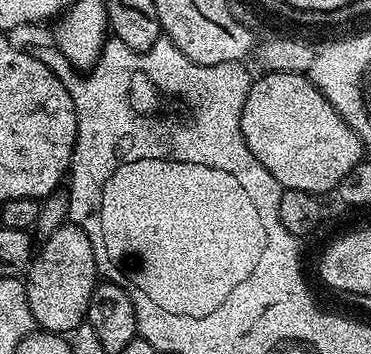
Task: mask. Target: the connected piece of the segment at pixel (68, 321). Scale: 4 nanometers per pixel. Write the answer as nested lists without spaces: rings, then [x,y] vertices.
[[[69,221],[54,233],[54,237],[39,244],[26,271],[28,301],[35,326],[41,331],[71,333],[79,323],[87,320],[90,297],[97,282],[96,258],[90,237]]]

